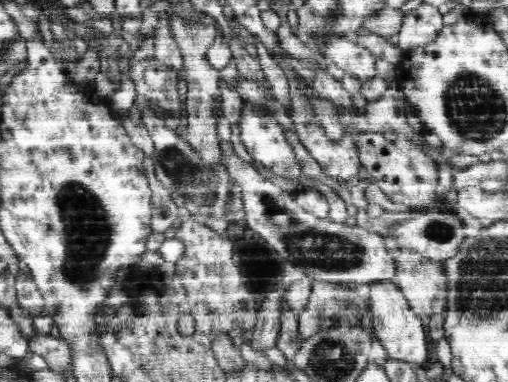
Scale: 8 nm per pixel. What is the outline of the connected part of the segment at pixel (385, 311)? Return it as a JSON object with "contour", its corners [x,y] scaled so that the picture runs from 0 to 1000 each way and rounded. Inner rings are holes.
{"contour":[[[772,736],[730,741],[724,801],[736,880],[764,921],[762,940],[781,940],[815,955],[829,955],[843,940],[843,887],[827,840],[831,832],[811,817],[811,804],[785,749]]]}

